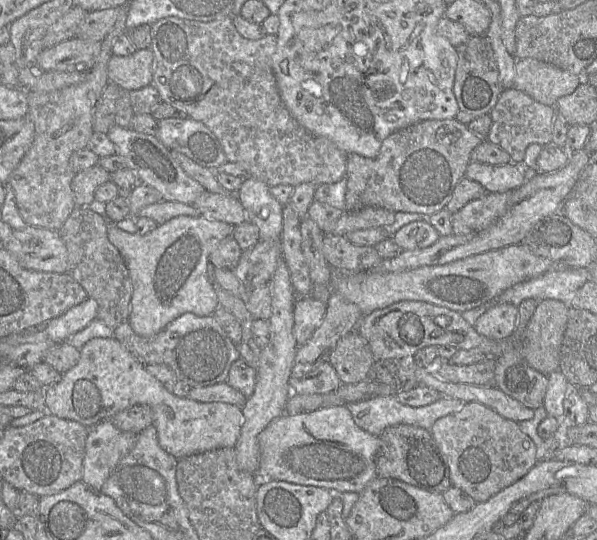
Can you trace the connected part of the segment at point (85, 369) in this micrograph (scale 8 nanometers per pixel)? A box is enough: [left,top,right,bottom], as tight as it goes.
[44,337,243,460]

